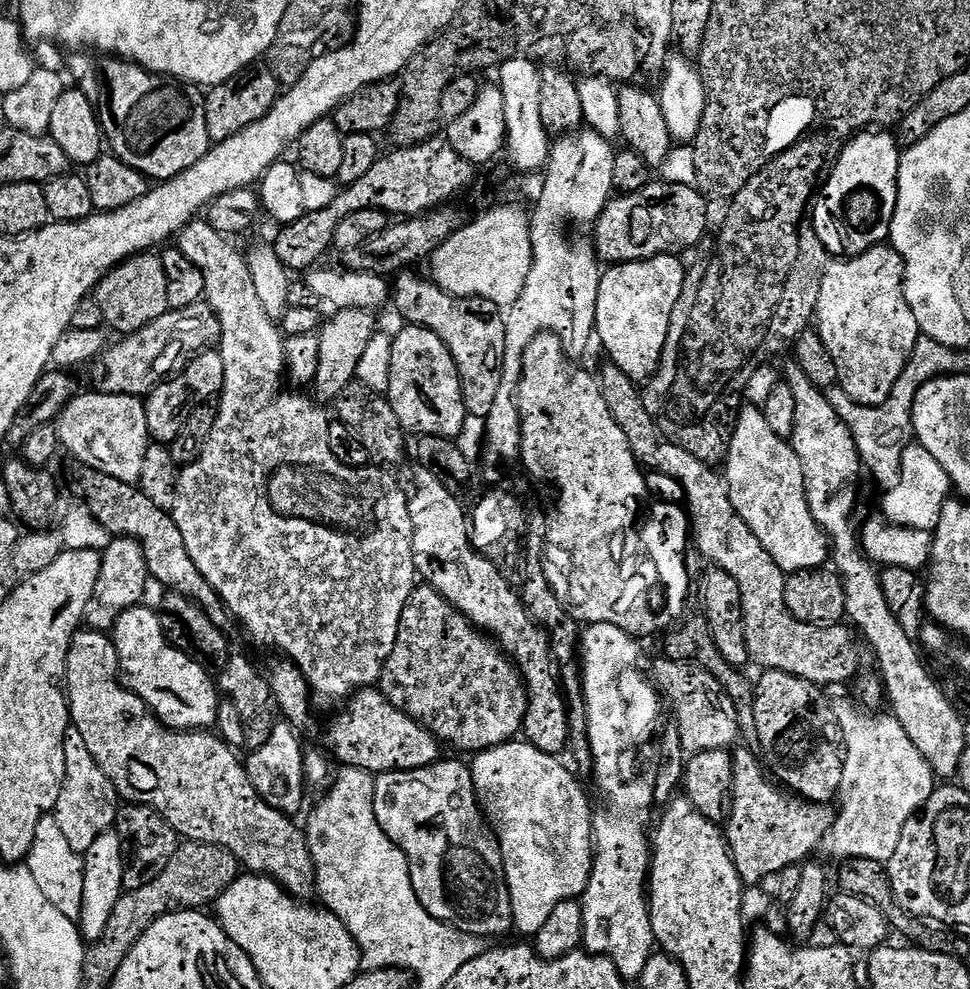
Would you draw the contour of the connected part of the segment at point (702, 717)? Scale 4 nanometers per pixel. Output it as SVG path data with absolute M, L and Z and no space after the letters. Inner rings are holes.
M663 656L658 660L653 679L674 706L674 720L679 726L685 755L729 749L742 729L742 723L732 698L721 688L718 680L691 661L672 661Z

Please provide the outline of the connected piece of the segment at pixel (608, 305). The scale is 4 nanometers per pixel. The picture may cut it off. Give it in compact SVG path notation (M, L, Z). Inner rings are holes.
M679 255L655 256L603 269L598 286L595 339L608 351L607 359L617 364L630 379L647 382L660 368L666 334L674 306L682 294L685 270Z

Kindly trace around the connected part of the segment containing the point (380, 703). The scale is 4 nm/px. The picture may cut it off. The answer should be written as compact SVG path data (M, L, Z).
M379 687L361 688L346 710L331 724L328 730L329 753L339 761L339 765L350 768L361 768L373 774L381 772L409 772L436 763L442 756L442 745L430 730L426 730L414 718L410 718L402 710L398 710L384 697Z

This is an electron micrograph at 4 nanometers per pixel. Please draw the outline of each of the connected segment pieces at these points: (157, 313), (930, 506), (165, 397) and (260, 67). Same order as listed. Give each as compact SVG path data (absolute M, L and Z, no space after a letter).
M141 252L139 256L122 261L117 268L111 268L96 285L94 298L102 310L105 325L119 334L137 332L150 326L150 322L170 311L166 298L166 270L159 255Z
M915 442L909 443L901 454L898 475L900 481L885 494L880 504L883 519L899 528L934 529L939 521L940 507L950 494L948 475L938 466L934 454Z
M209 350L199 352L195 358L188 361L181 372L175 373L163 382L157 383L156 389L149 392L143 401L146 412L146 425L150 437L155 443L169 446L178 438L183 424L191 412L213 398L219 397L224 391L224 371L219 351Z
M264 62L249 64L226 82L211 85L204 98L209 141L212 144L220 144L226 138L234 138L234 134L246 130L246 126L254 126L254 122L270 114L270 110L281 95L280 79L268 69L267 63Z

